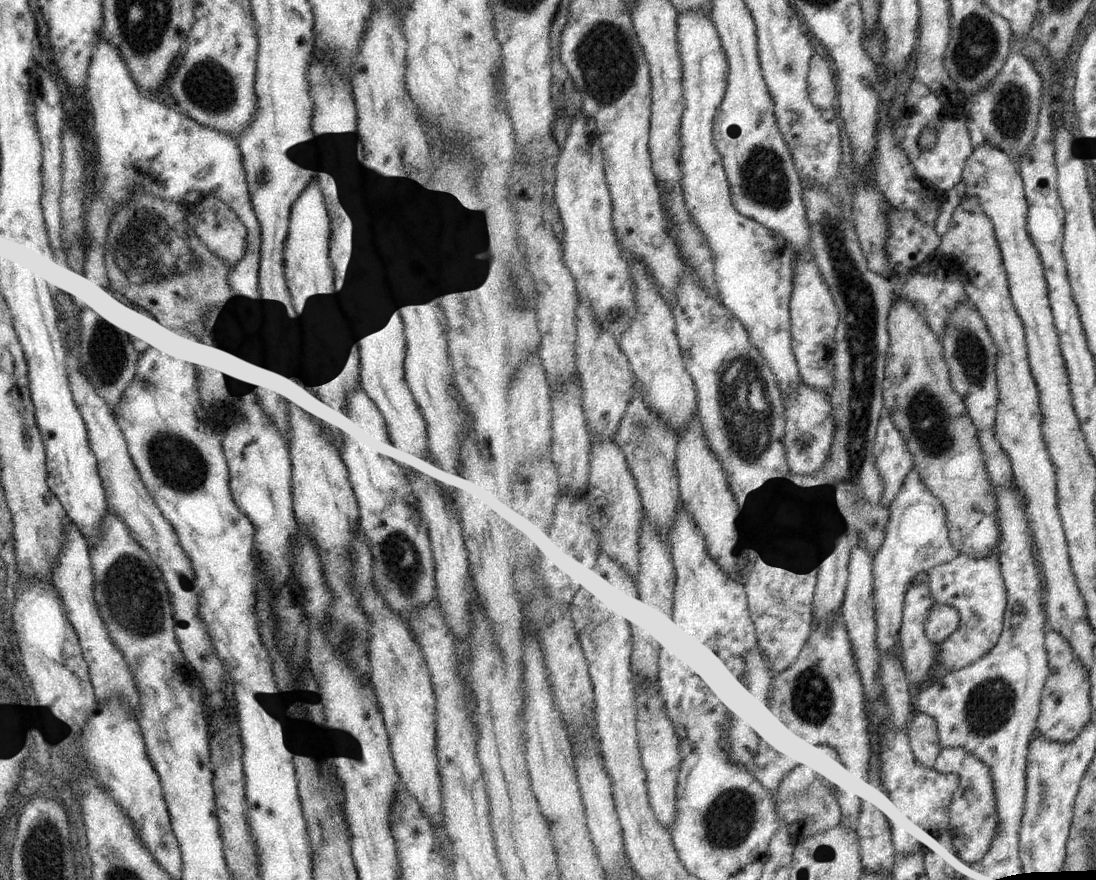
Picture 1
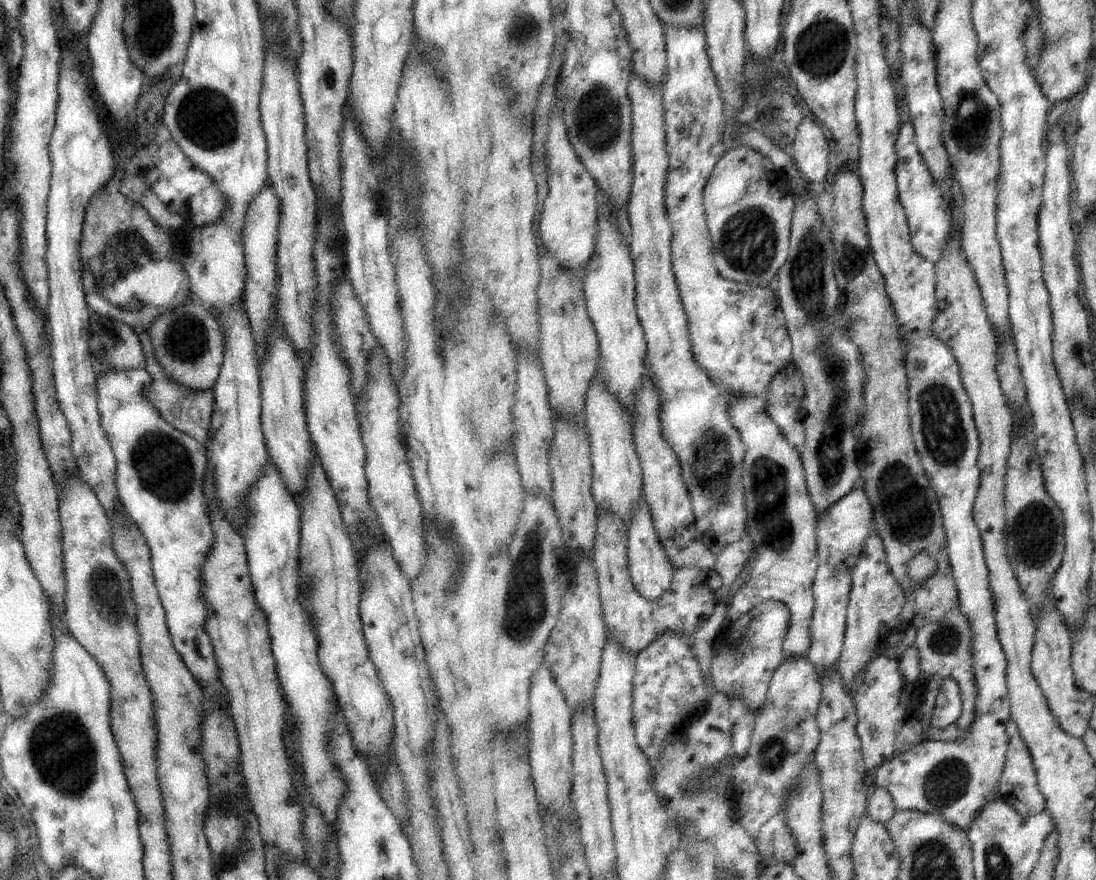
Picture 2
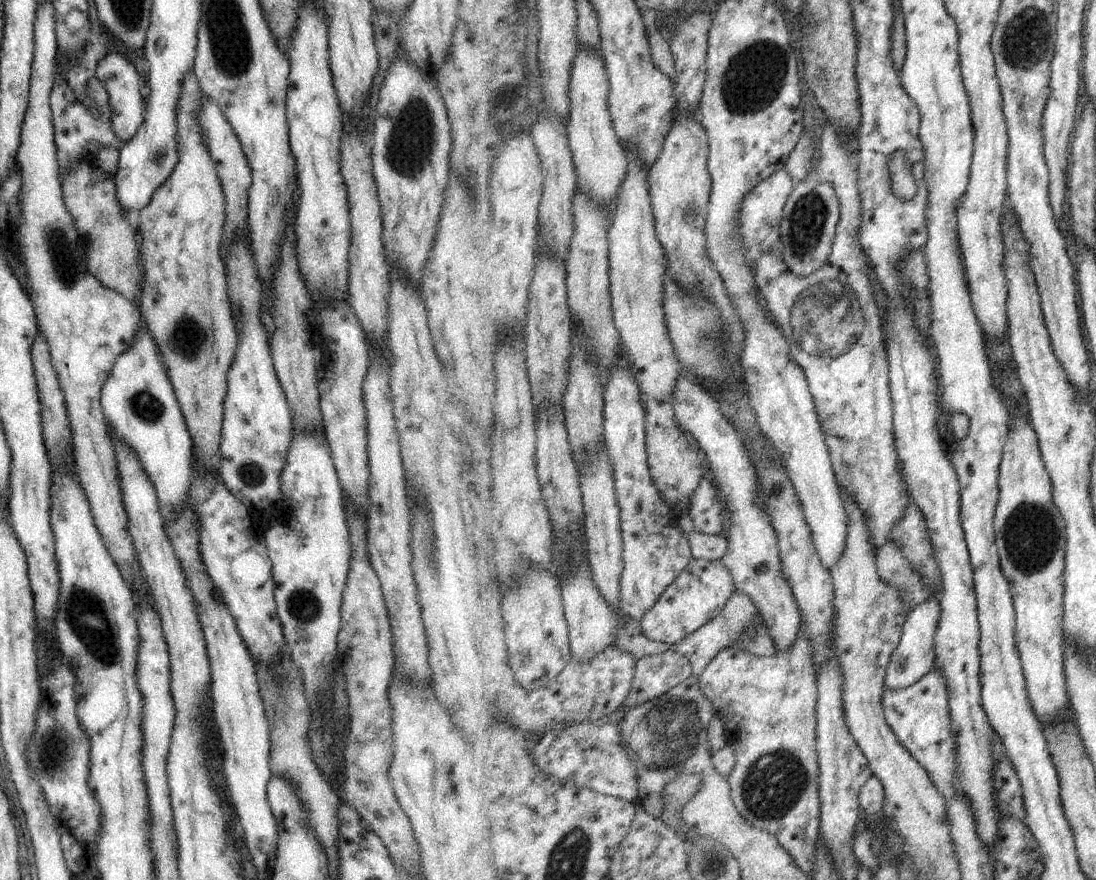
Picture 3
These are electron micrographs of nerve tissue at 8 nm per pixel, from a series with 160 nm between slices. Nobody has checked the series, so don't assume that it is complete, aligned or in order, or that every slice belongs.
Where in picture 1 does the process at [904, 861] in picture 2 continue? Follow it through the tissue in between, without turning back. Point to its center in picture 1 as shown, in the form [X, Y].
[974, 812]

